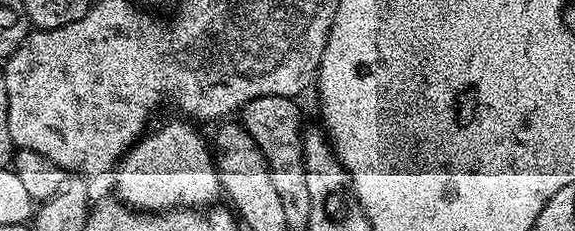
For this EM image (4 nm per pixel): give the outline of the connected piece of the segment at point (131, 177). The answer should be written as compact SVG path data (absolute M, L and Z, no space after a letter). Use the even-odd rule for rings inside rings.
M178 120L182 121L166 121L159 129L151 128L118 162L113 174L114 189L122 204L139 211L160 213L167 209L210 207L218 196L223 196L220 179L211 175L215 168L207 138L205 141L189 120ZM209 173L210 177L206 177Z

